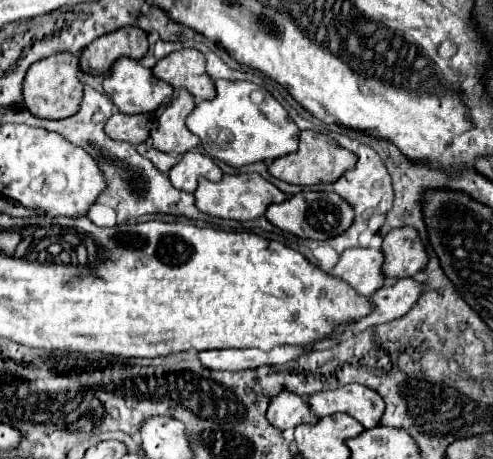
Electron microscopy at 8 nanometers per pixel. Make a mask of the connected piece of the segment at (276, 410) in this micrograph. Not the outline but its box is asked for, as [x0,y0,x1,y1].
[266,392,316,430]

